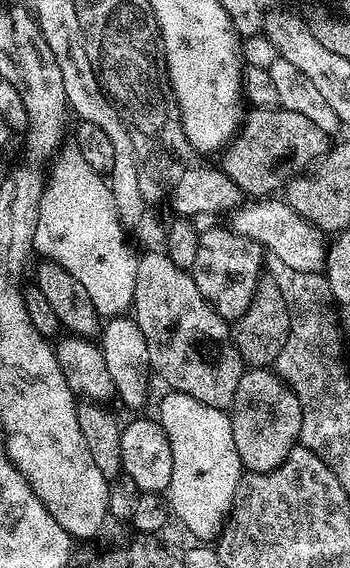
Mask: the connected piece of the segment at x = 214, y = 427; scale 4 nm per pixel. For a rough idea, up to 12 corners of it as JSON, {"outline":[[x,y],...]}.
{"outline":[[165,391],[171,515],[220,535],[245,471],[231,415]]}

